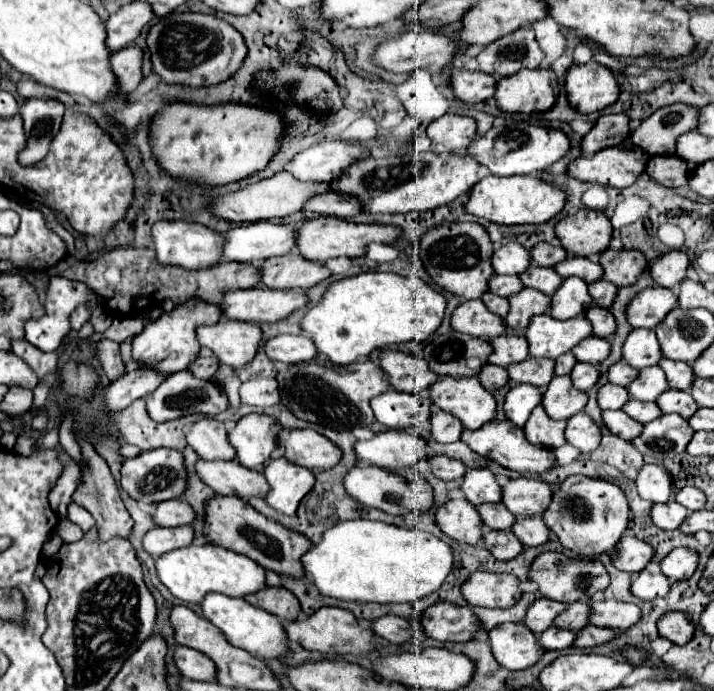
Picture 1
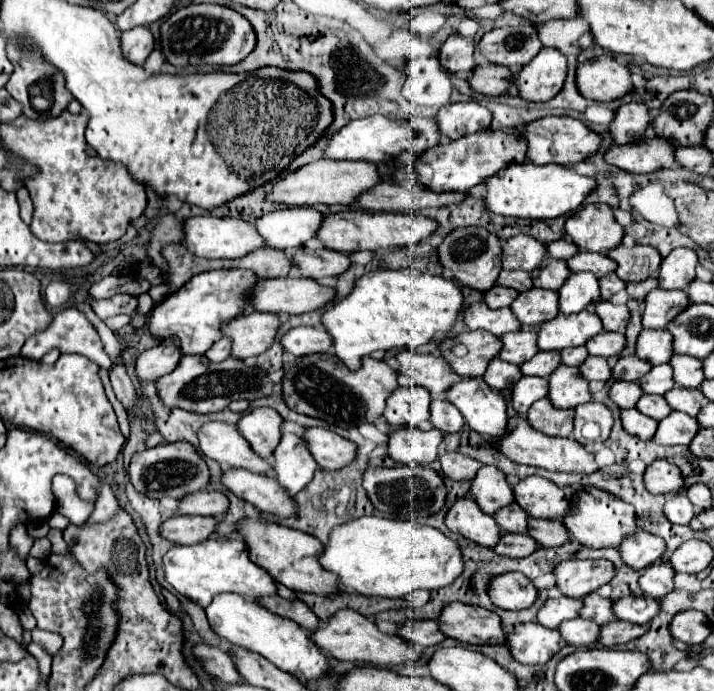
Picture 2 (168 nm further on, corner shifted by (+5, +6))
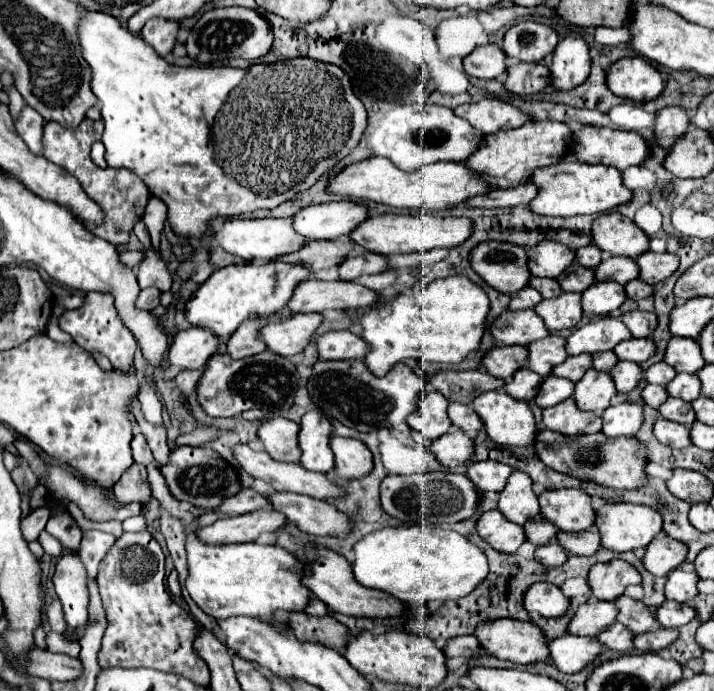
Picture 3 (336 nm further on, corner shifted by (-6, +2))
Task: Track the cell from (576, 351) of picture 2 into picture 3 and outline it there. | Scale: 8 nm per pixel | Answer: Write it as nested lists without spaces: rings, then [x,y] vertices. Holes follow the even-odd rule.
[[[604,351],[604,353],[594,353],[594,369],[596,371],[610,371],[618,363],[618,357],[614,351]]]

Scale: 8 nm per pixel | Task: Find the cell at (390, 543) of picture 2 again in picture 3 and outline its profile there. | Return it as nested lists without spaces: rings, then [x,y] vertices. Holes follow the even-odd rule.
[[[422,525],[386,527],[358,541],[354,545],[354,555],[356,559],[352,563],[352,571],[358,583],[392,593],[404,603],[428,603],[432,599],[440,599],[440,601],[460,599],[470,595],[488,577],[488,559],[484,551],[474,543],[470,543],[460,533],[450,529],[440,529],[440,527],[422,527]]]

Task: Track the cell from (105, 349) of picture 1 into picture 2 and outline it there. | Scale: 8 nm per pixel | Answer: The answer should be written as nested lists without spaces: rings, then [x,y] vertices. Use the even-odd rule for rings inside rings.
[[[113,365],[113,369],[109,371],[109,377],[111,377],[111,385],[113,385],[113,391],[117,395],[117,399],[123,403],[123,407],[127,411],[131,411],[133,407],[133,401],[135,401],[135,387],[125,371],[125,365]]]

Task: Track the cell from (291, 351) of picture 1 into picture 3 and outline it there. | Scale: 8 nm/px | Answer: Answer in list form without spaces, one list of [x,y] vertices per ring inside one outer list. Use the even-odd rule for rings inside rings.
[[[328,331],[318,337],[320,359],[364,359],[368,343],[352,331]]]

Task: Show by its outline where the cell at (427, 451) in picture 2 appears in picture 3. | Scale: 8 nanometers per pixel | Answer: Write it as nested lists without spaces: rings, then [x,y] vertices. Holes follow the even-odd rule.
[[[452,431],[438,437],[434,443],[434,455],[446,469],[454,469],[464,465],[474,455],[474,439],[470,439],[464,431]]]

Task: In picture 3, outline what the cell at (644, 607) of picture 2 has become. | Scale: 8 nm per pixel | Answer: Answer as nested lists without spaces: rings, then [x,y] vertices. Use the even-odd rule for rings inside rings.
[[[664,601],[664,605],[658,607],[656,617],[662,623],[662,627],[680,629],[680,627],[684,627],[688,621],[692,621],[696,617],[696,609],[692,605],[688,605],[688,603]]]

